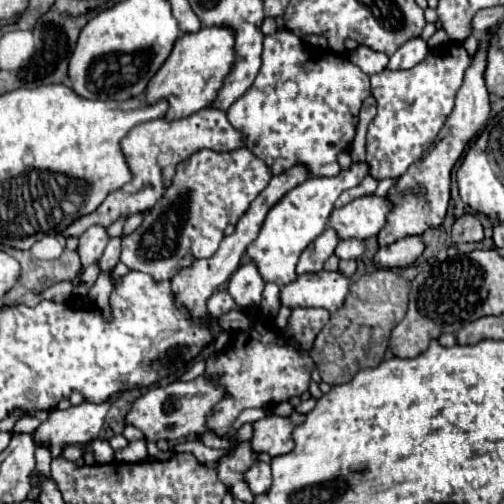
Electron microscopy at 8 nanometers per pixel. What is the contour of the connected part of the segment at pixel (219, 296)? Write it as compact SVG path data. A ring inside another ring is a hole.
M216 291L208 299L208 313L212 317L222 317L224 313L228 313L232 309L240 309L240 307L236 305L236 301L232 299L232 295L228 291Z

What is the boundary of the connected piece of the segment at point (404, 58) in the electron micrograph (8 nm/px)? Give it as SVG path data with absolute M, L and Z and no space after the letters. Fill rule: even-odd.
M420 37L404 43L392 57L388 63L388 69L412 69L416 67L420 61L424 61L424 57L428 55L428 45L426 41L422 41Z

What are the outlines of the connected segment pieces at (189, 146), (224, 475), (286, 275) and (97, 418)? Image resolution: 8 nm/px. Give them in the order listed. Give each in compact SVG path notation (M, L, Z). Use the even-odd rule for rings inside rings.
M204 107L198 113L184 117L184 119L176 119L176 121L164 121L164 119L156 119L156 121L146 121L136 125L134 129L128 131L128 135L120 141L122 153L126 157L126 163L132 171L132 181L116 191L112 191L102 205L76 219L66 231L64 237L80 237L88 227L92 225L102 225L108 227L112 225L116 219L120 217L130 217L134 213L146 213L150 211L156 201L164 195L164 189L170 185L172 177L174 177L174 169L180 161L188 159L192 153L196 153L196 149L214 149L214 151L232 151L244 145L244 137L240 137L240 133L236 133L236 129L232 129L232 125L228 123L226 115L222 115L220 109L214 107ZM162 155L168 155L166 165L162 167Z
M242 443L242 445L236 445L230 455L218 459L218 467L216 467L218 479L226 487L232 487L232 495L236 499L242 499L242 501L248 501L248 503L252 503L252 493L250 493L248 485L244 483L242 473L254 461L256 461L256 453L252 451L250 443Z
M352 163L348 171L342 171L336 177L316 177L308 179L296 189L292 189L280 203L276 203L260 229L260 235L252 245L248 245L246 253L256 263L258 273L264 281L276 283L278 287L288 285L296 279L296 263L300 253L326 229L326 221L334 209L334 201L342 191L356 187L368 175L366 163Z
M112 397L112 401L106 401L104 405L84 401L82 405L66 411L52 411L50 417L32 431L36 445L48 447L52 457L58 457L62 453L62 445L86 445L98 439L104 417L116 399L118 397Z

